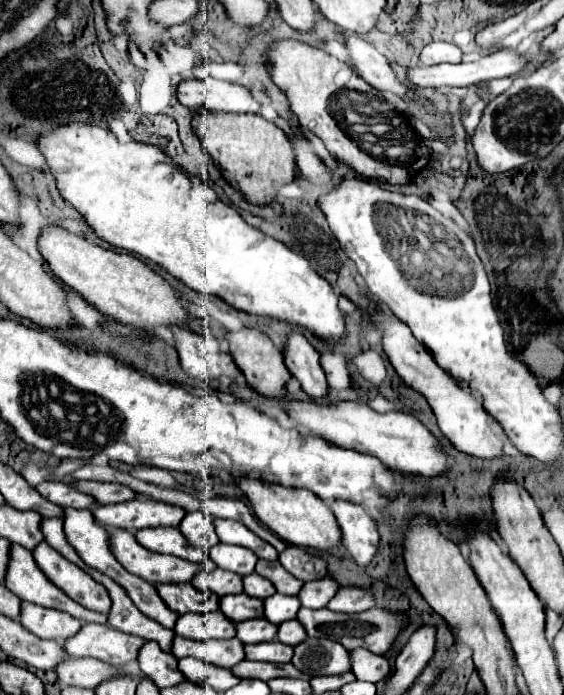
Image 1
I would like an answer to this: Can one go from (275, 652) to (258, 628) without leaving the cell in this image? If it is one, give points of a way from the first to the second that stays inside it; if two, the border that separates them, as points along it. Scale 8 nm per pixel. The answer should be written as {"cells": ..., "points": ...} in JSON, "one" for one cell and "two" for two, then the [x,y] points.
{"cells":"two","points":[[244,644],[264,643],[267,641],[276,640]]}

